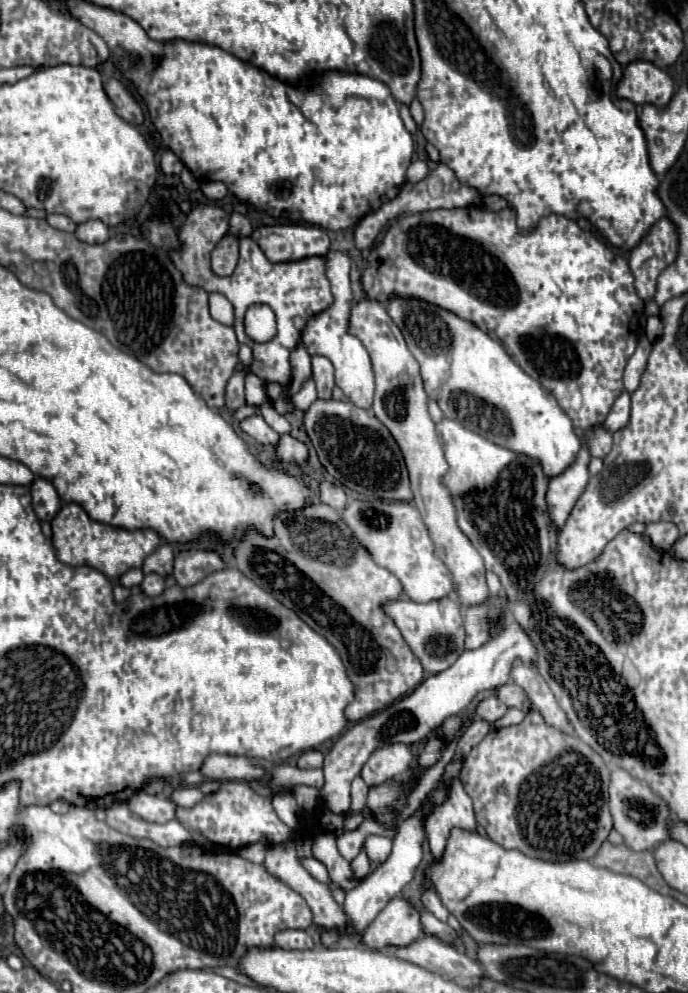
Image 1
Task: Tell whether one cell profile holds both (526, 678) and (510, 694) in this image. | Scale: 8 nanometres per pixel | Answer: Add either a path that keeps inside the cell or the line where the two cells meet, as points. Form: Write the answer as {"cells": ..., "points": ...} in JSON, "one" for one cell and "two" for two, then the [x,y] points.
{"cells":"two","points":[[510,681],[514,682],[518,687],[521,687],[524,690],[524,693],[527,695],[528,701],[531,703],[531,706],[529,706],[528,710]]}

